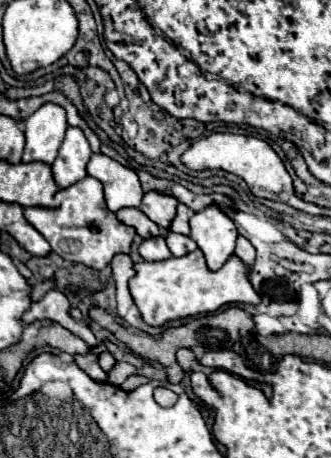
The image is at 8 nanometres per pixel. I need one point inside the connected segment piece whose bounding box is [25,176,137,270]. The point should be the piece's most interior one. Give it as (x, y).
(82, 229)

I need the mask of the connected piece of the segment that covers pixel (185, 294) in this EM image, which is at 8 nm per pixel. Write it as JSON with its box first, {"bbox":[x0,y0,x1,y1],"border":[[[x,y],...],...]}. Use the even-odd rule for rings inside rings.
{"bbox":[129,248,261,326],"border":[[[197,248],[179,258],[169,258],[161,262],[139,262],[135,264],[135,276],[129,280],[131,296],[143,316],[143,320],[151,326],[163,326],[175,318],[187,318],[195,314],[215,312],[225,304],[253,304],[261,302],[261,296],[255,292],[249,282],[249,268],[239,256],[231,256],[223,268],[209,270],[203,252]]]}

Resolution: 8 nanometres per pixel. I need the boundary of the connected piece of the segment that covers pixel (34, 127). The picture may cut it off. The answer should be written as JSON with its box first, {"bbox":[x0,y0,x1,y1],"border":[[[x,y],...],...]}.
{"bbox":[23,102,67,164],"border":[[[47,102],[33,112],[25,122],[25,152],[23,162],[41,160],[53,164],[67,130],[65,110],[59,104]]]}

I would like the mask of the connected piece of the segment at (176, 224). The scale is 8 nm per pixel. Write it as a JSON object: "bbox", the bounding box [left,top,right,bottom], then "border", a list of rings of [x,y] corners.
{"bbox":[169,204,193,234],"border":[[[179,204],[177,206],[177,214],[169,226],[171,232],[179,232],[179,234],[189,234],[189,218],[193,216],[193,212],[185,206],[185,204]]]}

